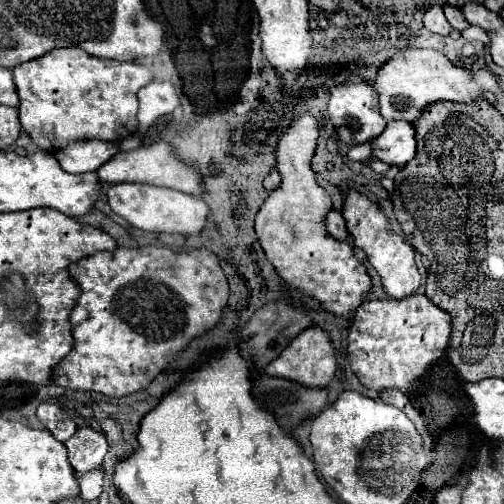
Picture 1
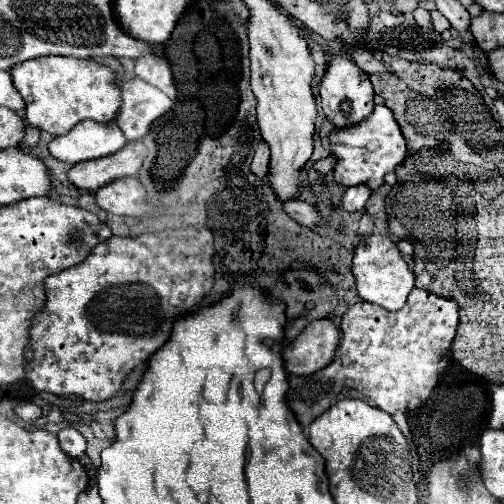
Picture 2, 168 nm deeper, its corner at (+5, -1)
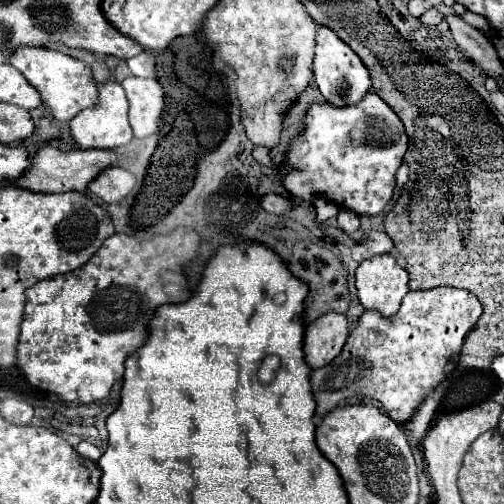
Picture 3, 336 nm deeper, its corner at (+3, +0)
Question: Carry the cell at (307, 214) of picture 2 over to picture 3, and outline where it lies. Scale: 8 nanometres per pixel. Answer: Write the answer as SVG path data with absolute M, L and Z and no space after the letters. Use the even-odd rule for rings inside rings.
M271 193L271 195L263 195L263 197L261 197L261 207L263 207L265 211L269 211L269 213L283 215L283 213L291 211L291 201L289 201L287 197L283 197L283 195Z

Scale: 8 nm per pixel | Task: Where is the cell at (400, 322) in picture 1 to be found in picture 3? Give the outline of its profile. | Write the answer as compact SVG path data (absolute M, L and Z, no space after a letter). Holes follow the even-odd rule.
M455 287L409 291L401 311L385 319L379 311L365 309L339 357L309 375L317 403L315 415L327 415L341 399L369 395L385 407L395 423L409 421L427 395L453 373L459 363L463 333L471 331L481 313L483 309L475 295Z

